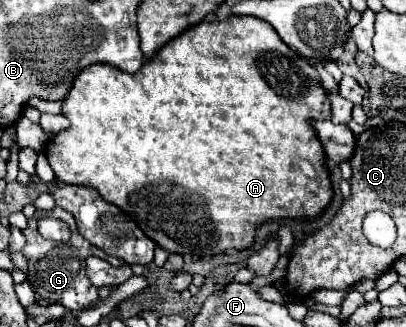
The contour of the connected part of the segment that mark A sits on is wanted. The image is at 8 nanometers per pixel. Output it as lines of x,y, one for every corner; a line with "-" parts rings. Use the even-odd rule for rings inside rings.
227,17
223,21
201,21
199,25
187,29
179,37
171,39
153,61
147,61
139,73
123,73
111,65
91,65
81,71
69,91
69,97
63,101
63,115
71,121
71,127
63,133
57,133
45,147
45,155
55,171
55,177
67,185
85,185
93,187
123,209
137,225
143,229
147,237
151,237
159,247
169,253
189,253
197,257
215,257
227,253
229,249
249,249
255,241
255,231
263,223
281,221
281,219
317,219
329,207
333,199
333,185
329,179
329,169
323,161
323,145
315,137
315,129
311,121
331,119
331,103
329,93
323,89
319,73
311,67
299,53
283,45
281,37
267,25
255,17

